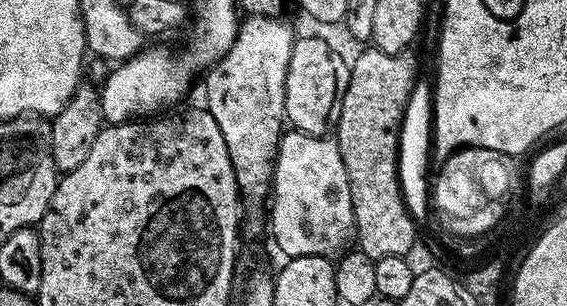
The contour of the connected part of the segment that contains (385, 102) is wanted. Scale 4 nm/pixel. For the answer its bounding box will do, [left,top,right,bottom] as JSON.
[335,45,419,261]

